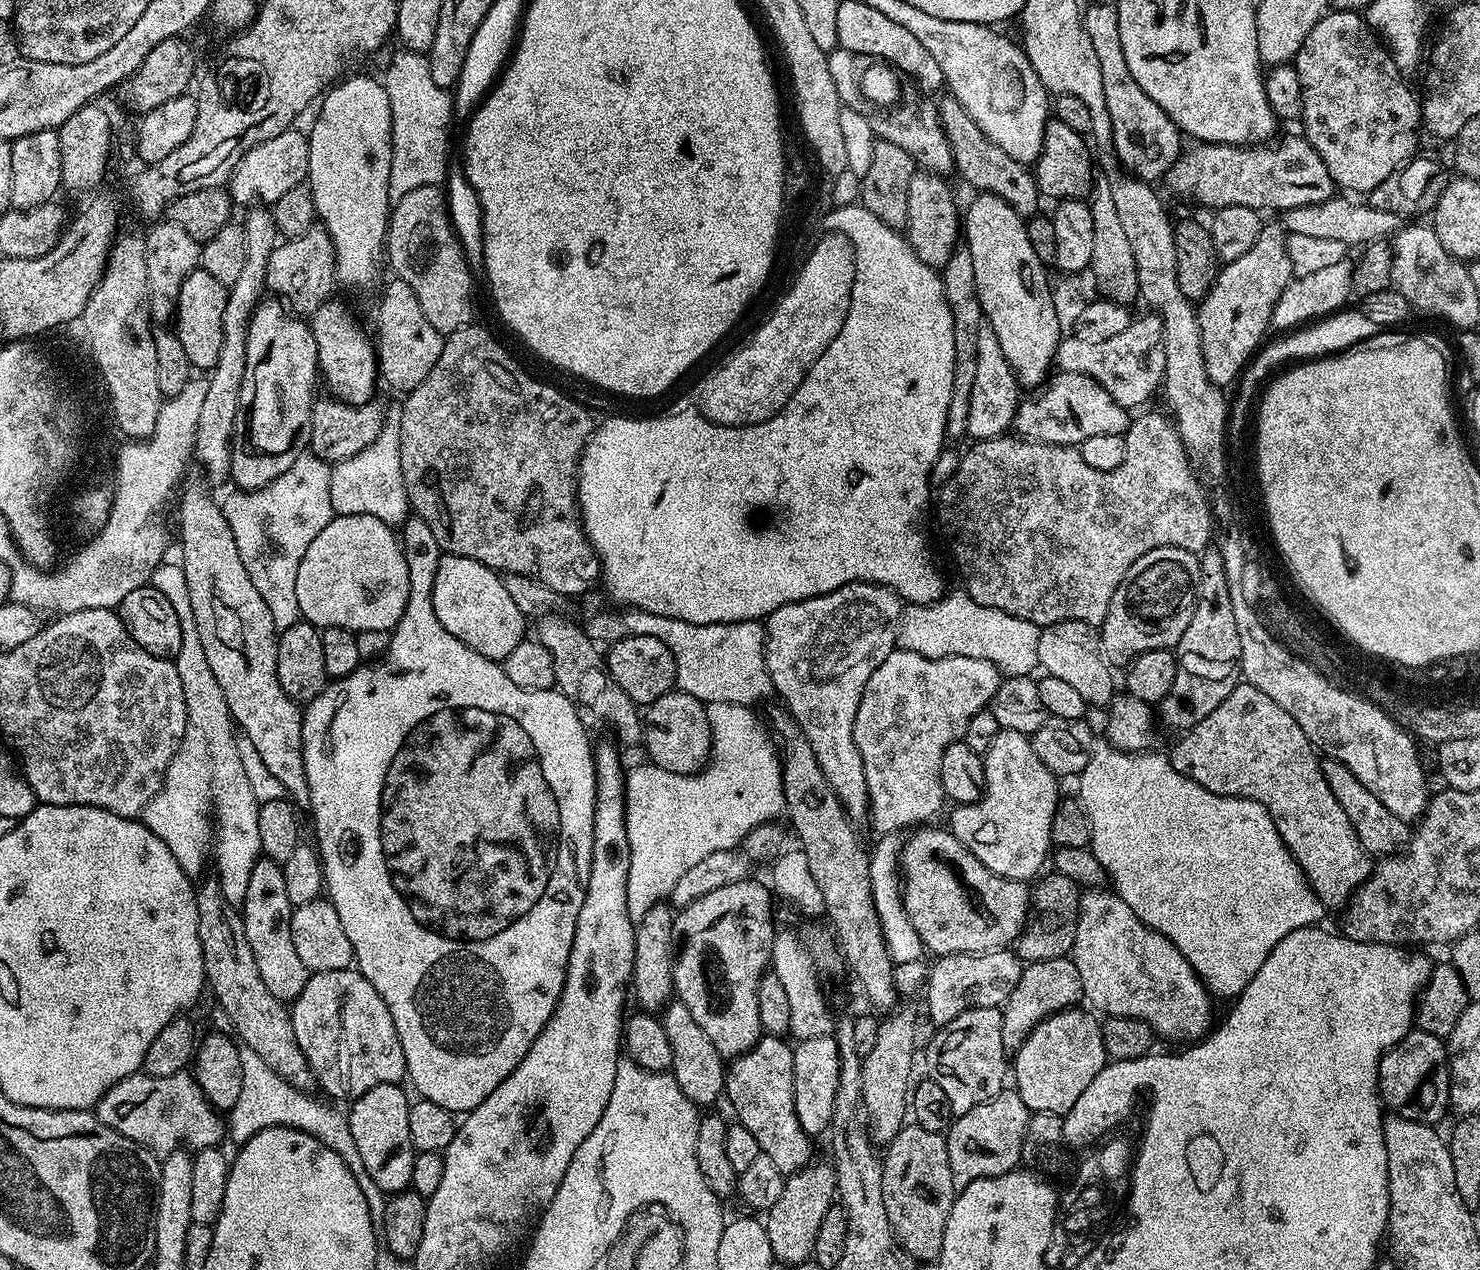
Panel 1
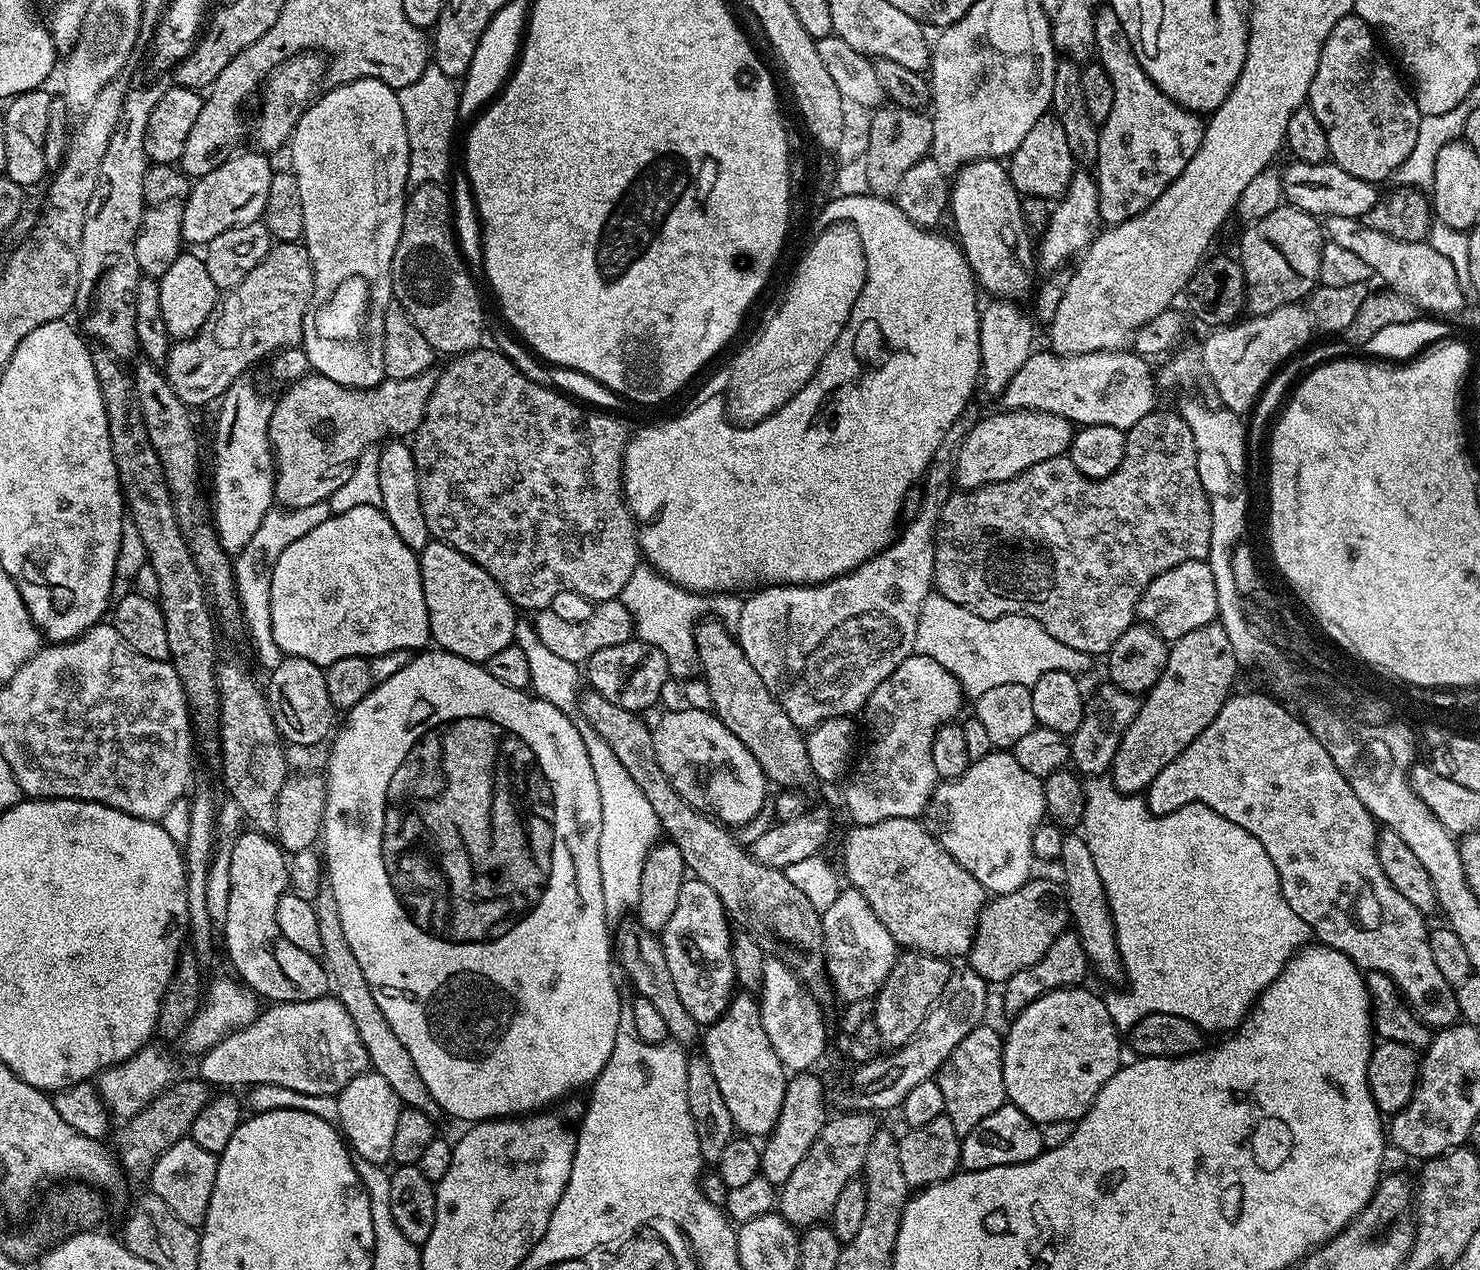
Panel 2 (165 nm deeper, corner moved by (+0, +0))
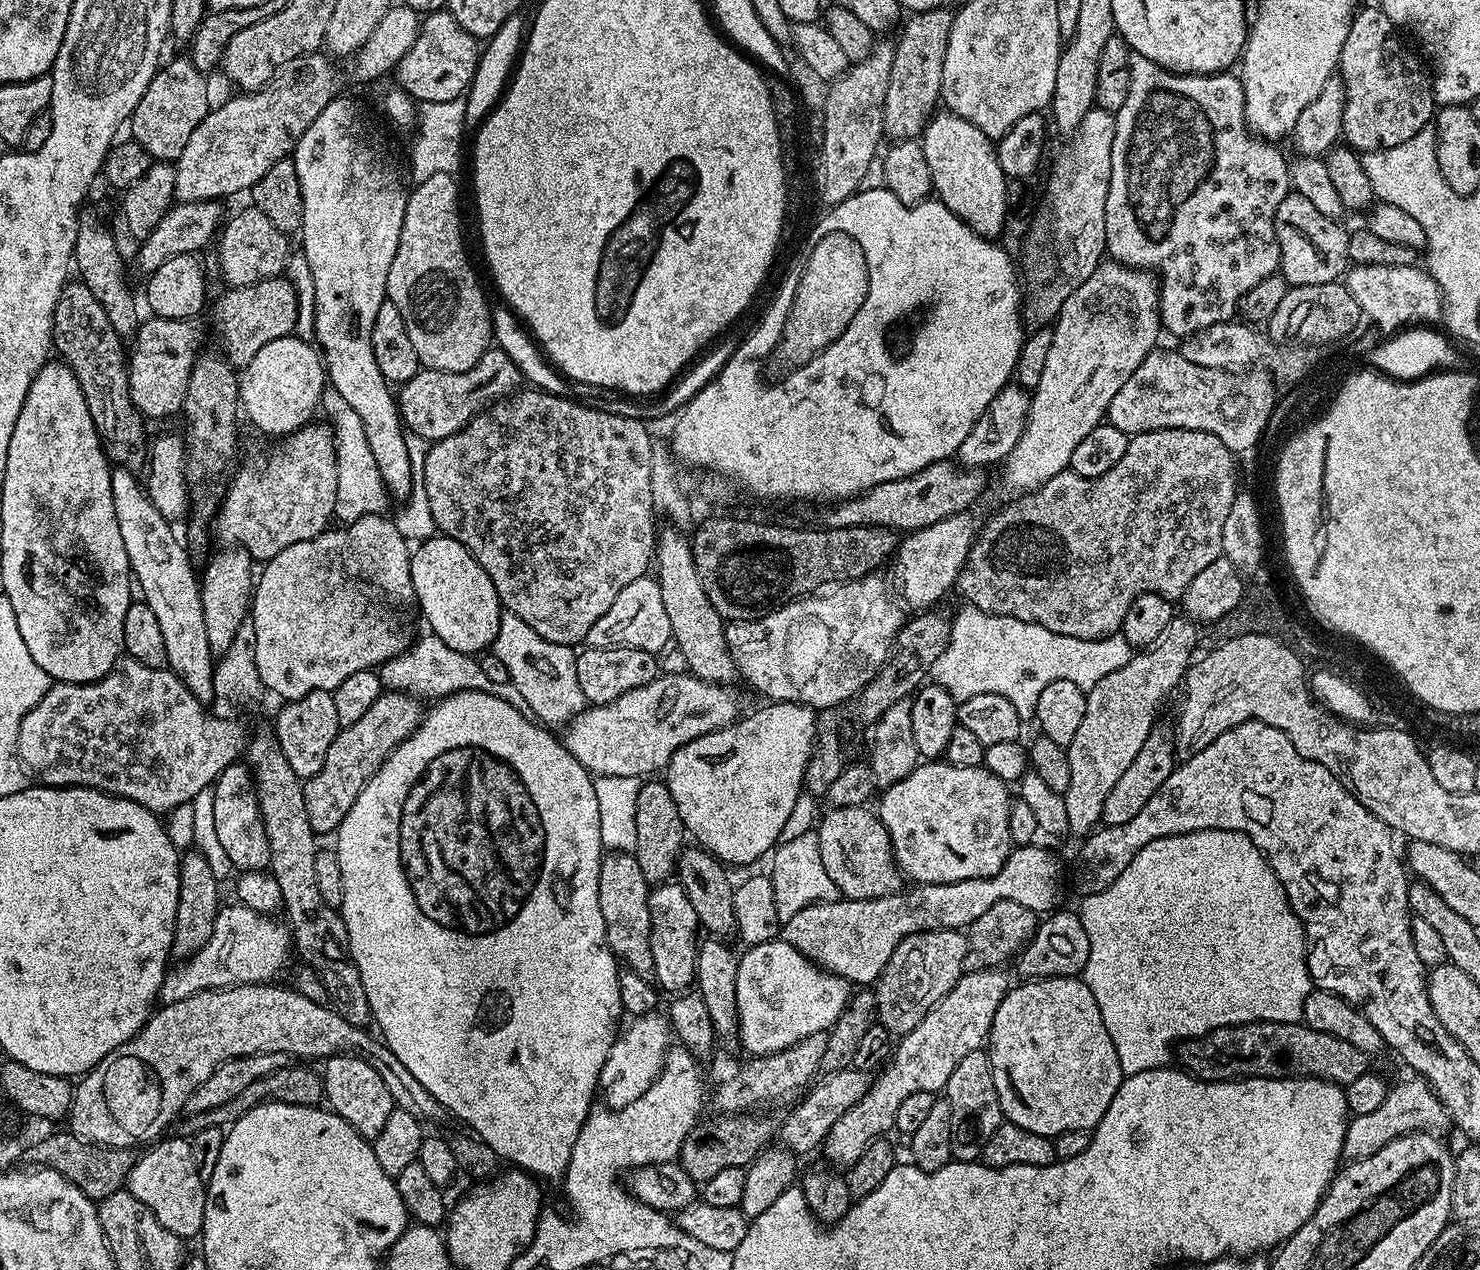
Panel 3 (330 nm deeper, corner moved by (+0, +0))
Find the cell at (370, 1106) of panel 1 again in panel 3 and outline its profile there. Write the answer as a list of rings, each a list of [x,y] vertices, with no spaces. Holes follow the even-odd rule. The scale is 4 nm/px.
[[[329,1056],[322,1064],[324,1082],[324,1099],[331,1111],[338,1113],[358,1134],[365,1138],[375,1138],[382,1131],[386,1120],[394,1109],[390,1090],[386,1090],[382,1078],[378,1078],[378,1070],[362,1058],[353,1056]]]

